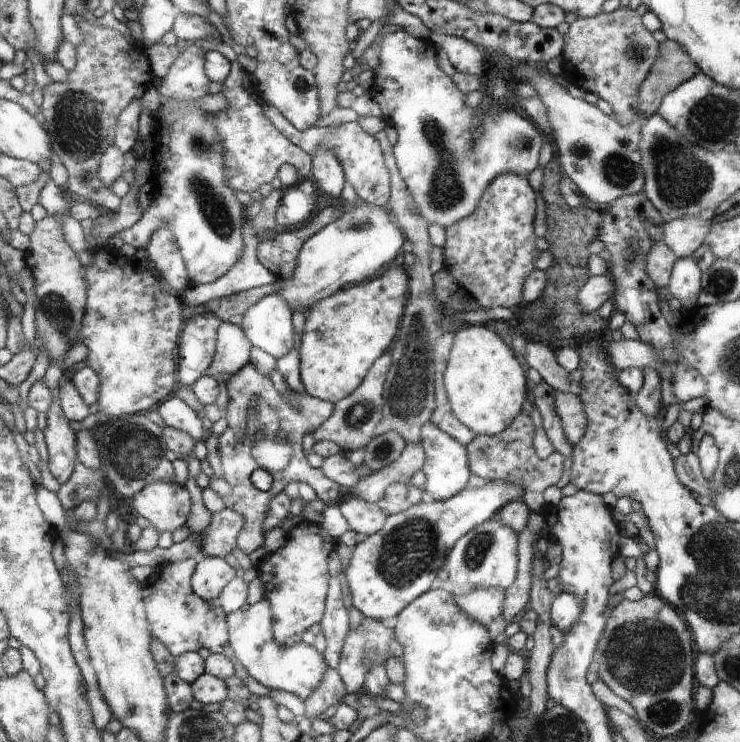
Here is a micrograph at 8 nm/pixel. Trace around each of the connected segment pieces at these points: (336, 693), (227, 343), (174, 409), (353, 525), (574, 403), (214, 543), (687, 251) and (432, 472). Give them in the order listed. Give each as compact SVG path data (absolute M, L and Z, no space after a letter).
M328 667L320 686L316 686L316 690L306 700L303 700L304 715L309 719L317 716L325 717L344 704L344 698L347 695L348 690L346 690L338 671Z
M222 321L219 326L218 348L207 375L236 374L249 363L252 347L242 327Z
M180 397L170 398L168 402L164 402L158 412L164 422L170 427L178 428L188 432L197 442L205 442L204 440L204 420L197 410L194 410L189 404L186 404Z
M352 497L340 506L342 516L348 522L350 531L363 534L364 537L379 533L383 529L384 512L378 508L377 504L368 504L364 499Z
M555 392L555 412L562 422L566 439L570 444L578 445L583 441L587 428L587 414L579 395Z
M229 508L211 514L210 524L203 533L204 548L201 557L224 558L234 548L238 548L238 538L243 530L243 523L242 516Z
M697 217L677 219L666 224L664 243L677 259L692 257L708 232L708 221Z
M430 421L420 428L420 435L421 446L425 453L425 462L422 470L424 475L426 475L426 482L424 482L421 489L435 499L435 501L453 498L463 489L467 488L467 483L471 476L467 448L461 446L454 438L445 434L436 426L433 426Z

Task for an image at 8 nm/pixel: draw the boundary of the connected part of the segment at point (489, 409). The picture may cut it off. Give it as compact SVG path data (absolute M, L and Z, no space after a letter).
M462 325L453 331L453 346L443 373L443 384L451 412L475 435L495 436L511 426L512 418L522 411L526 396L526 378L514 352L502 342L498 334L484 325Z

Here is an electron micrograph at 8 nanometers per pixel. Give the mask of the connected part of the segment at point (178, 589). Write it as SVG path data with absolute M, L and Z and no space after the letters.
M201 557L186 558L164 566L144 583L152 636L167 646L176 658L202 648L210 650L211 653L223 654L234 664L234 674L244 680L249 674L232 652L230 631L226 630L222 607L218 603L211 605L195 590L193 578L200 559Z

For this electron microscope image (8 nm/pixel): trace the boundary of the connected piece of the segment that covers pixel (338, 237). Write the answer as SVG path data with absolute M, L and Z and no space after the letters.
M359 204L302 244L294 270L283 273L274 282L277 289L274 294L284 298L292 312L302 310L307 314L315 302L330 298L350 285L374 278L380 270L388 270L392 260L398 256L402 242L406 241L402 234L390 220L388 210L371 204Z

